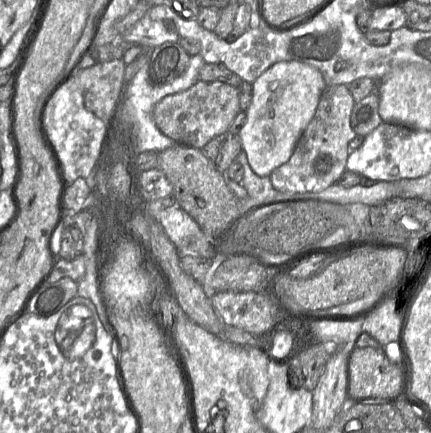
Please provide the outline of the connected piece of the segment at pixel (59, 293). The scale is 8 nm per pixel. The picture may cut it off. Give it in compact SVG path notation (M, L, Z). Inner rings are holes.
M64 277L53 283L41 283L29 297L23 312L48 317L78 294L78 282Z

